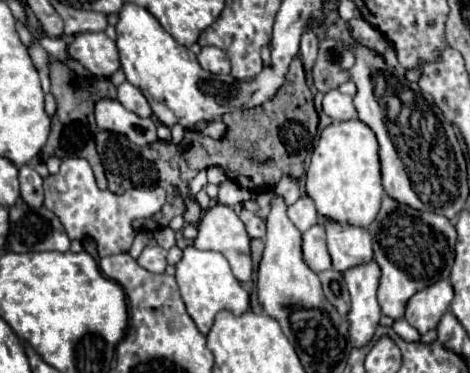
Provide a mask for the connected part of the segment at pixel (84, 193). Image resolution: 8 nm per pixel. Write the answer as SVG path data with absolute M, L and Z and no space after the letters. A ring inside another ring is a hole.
M67 157L61 161L61 171L49 175L43 181L45 189L45 207L51 209L63 223L69 239L83 239L85 235L93 237L101 257L127 253L135 239L131 221L135 217L151 217L165 205L165 191L155 189L127 189L121 195L111 193L109 189L101 191L95 183L91 165L81 157Z

